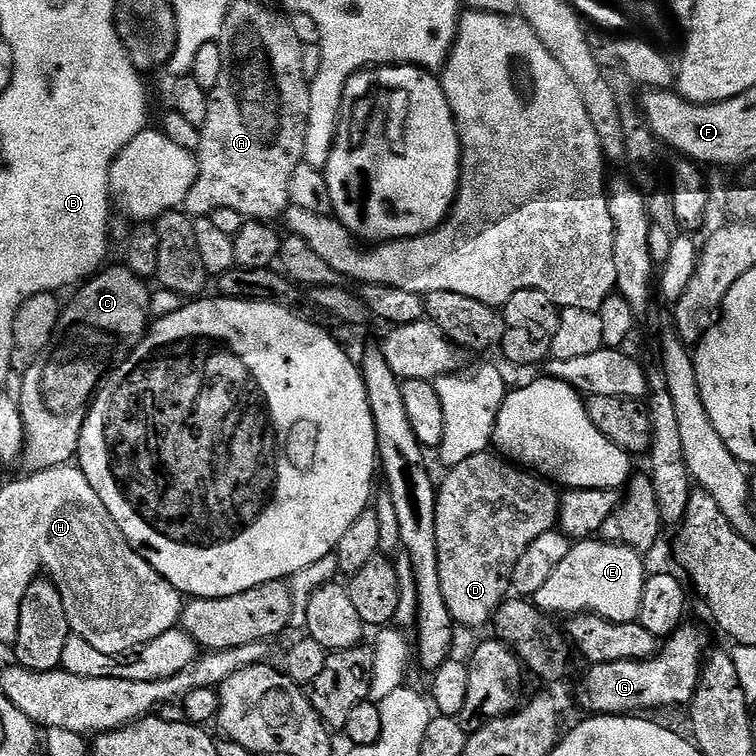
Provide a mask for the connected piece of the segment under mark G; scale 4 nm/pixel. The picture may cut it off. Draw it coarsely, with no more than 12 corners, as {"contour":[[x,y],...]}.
{"contour":[[681,626],[650,660],[593,664],[598,716],[691,705],[708,640]]}

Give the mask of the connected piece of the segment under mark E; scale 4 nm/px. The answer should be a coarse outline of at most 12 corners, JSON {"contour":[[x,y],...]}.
{"contour":[[589,538],[534,597],[545,614],[639,621],[645,557]]}

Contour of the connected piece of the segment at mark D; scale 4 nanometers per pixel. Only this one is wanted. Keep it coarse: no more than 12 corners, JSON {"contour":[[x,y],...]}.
{"contour":[[490,452],[436,493],[457,625],[491,625],[561,493]]}

